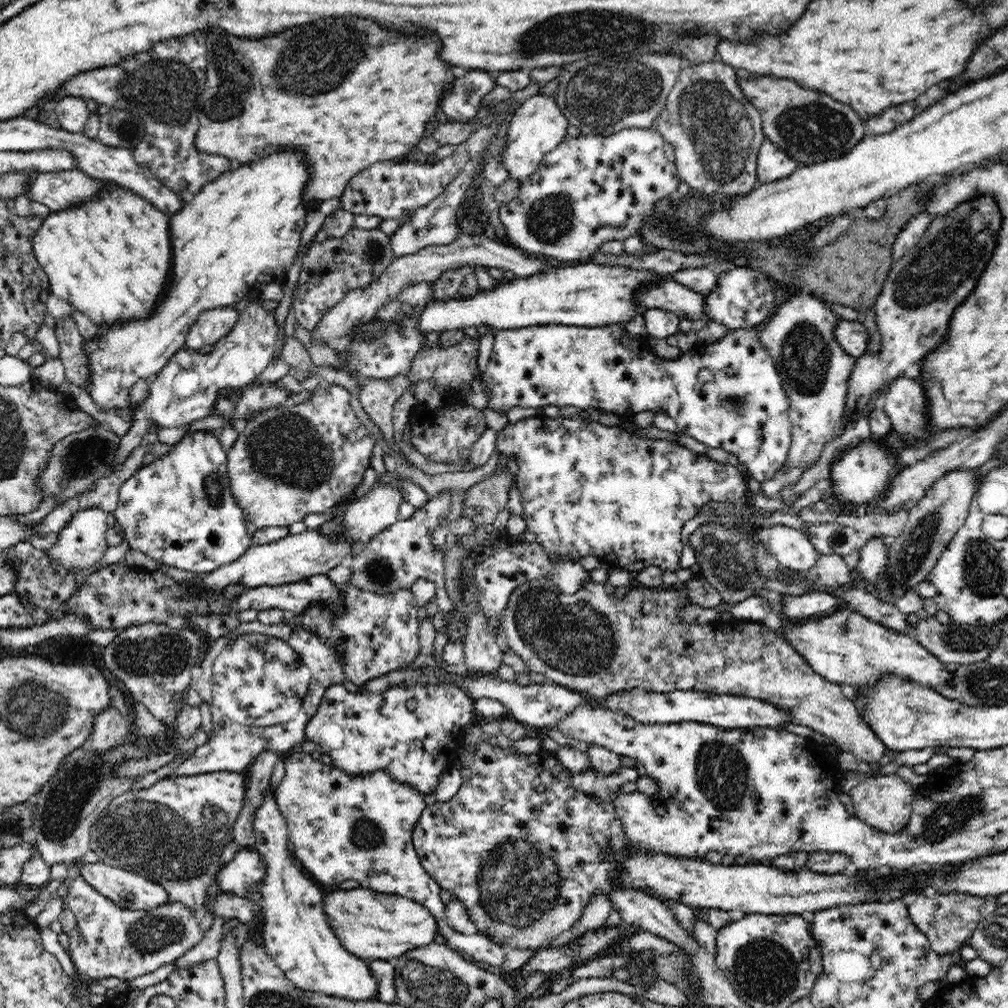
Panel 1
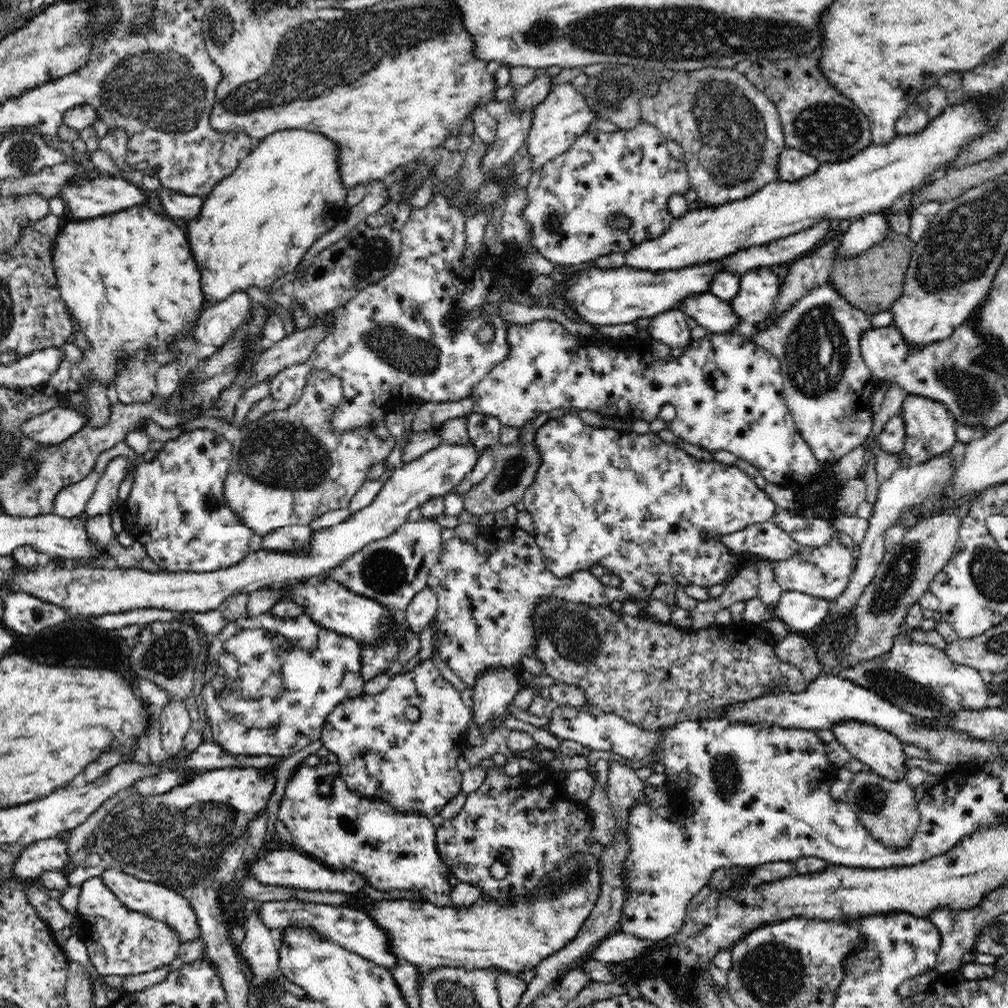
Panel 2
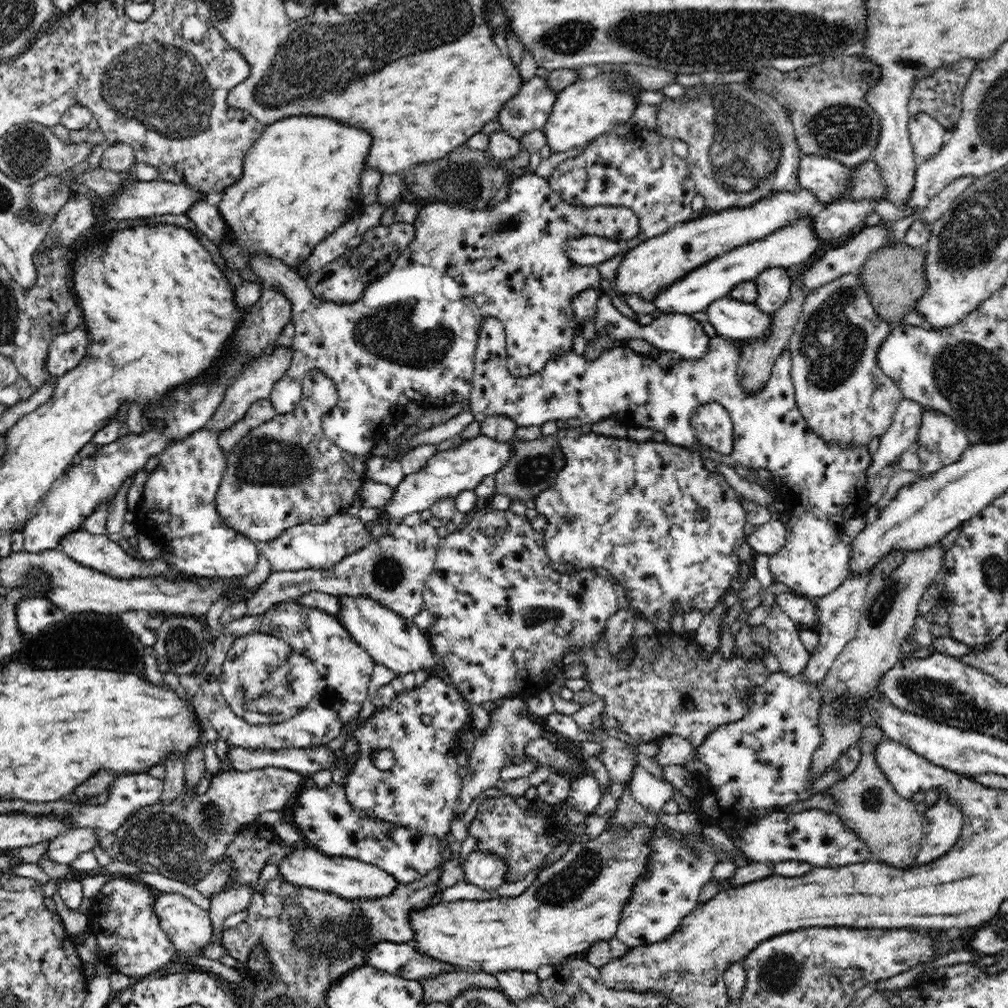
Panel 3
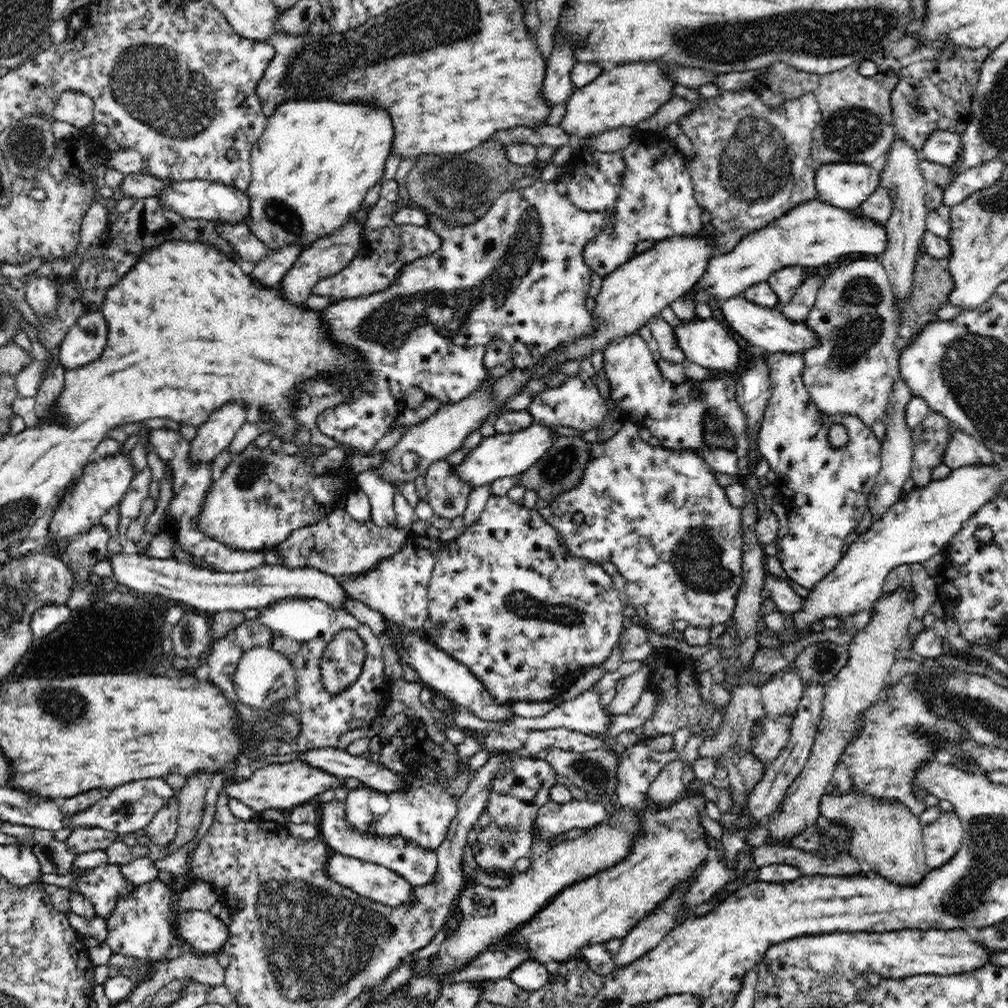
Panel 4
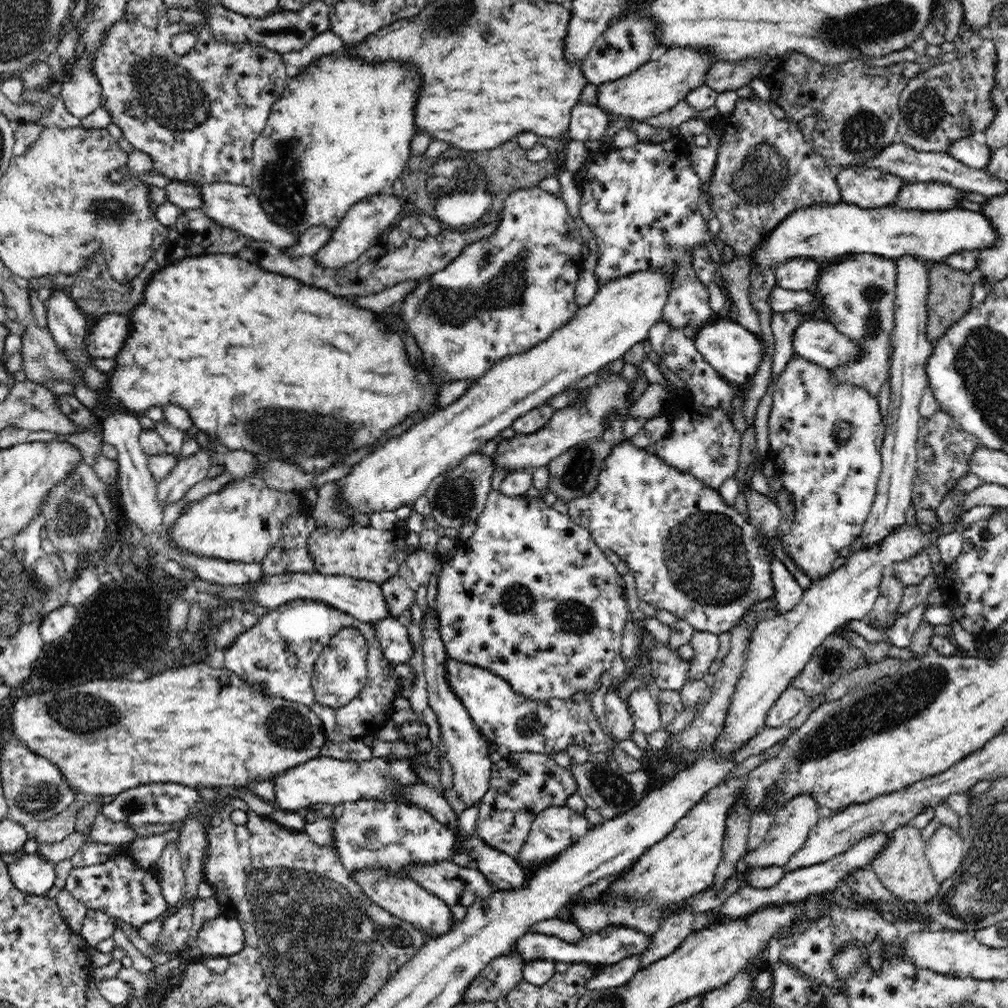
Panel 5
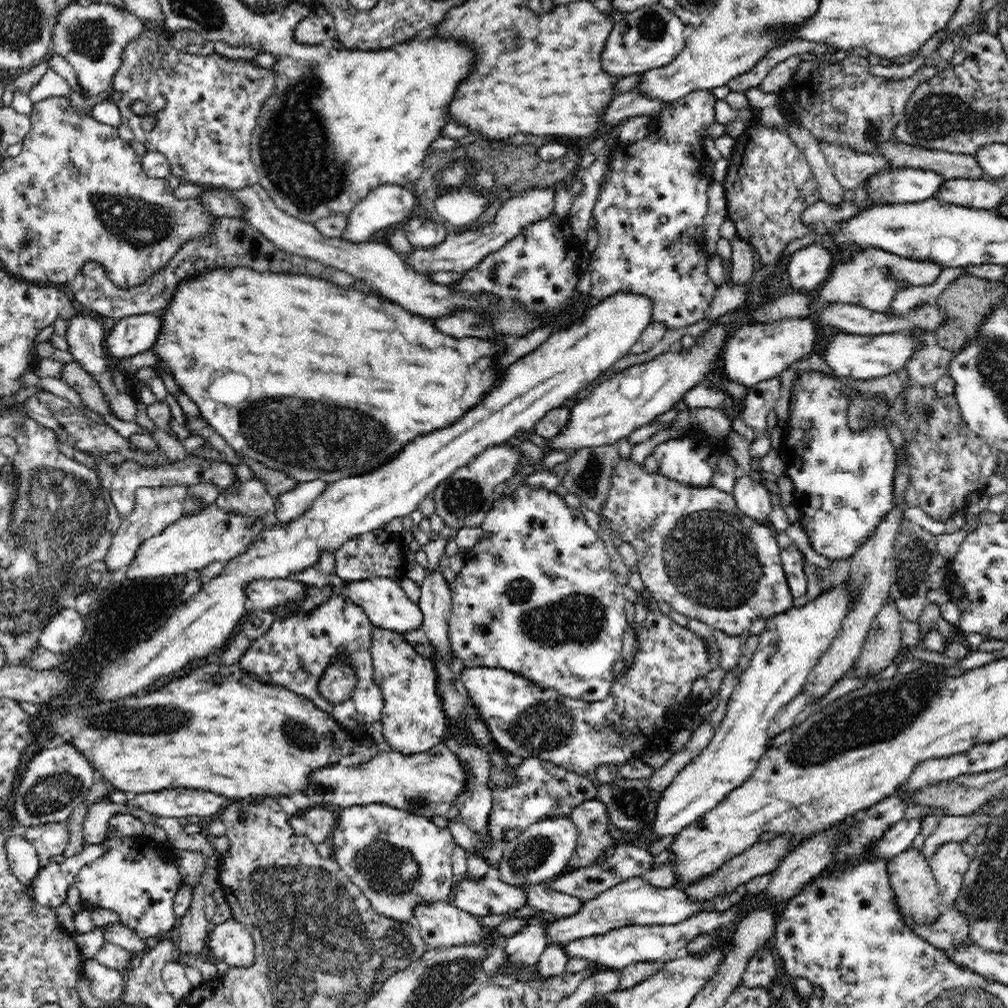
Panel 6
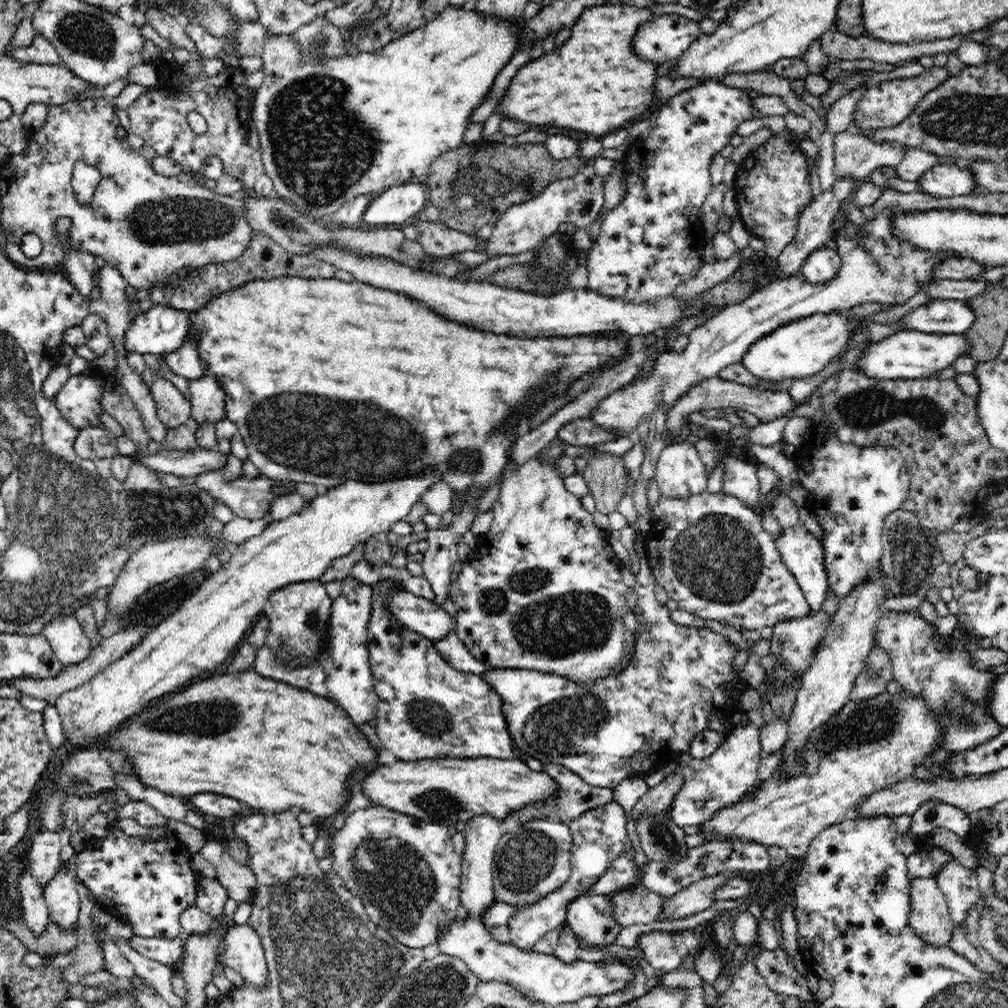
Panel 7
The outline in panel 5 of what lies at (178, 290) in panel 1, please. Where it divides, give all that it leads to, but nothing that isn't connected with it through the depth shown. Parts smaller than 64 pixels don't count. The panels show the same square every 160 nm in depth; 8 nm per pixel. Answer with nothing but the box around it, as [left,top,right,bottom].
[252,54,420,234]

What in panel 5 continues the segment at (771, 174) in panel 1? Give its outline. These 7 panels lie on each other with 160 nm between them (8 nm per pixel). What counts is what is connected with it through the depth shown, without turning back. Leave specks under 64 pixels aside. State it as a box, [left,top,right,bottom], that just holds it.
[835,164,911,208]

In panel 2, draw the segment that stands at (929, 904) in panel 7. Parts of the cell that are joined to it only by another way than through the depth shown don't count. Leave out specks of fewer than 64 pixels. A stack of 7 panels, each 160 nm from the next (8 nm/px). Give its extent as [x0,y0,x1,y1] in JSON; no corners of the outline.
[846,769,919,851]

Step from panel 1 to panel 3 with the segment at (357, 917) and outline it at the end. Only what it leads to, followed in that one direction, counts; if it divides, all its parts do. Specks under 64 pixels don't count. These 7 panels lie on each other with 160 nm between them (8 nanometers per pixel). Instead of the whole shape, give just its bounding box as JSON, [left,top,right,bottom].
[410,824,654,975]

